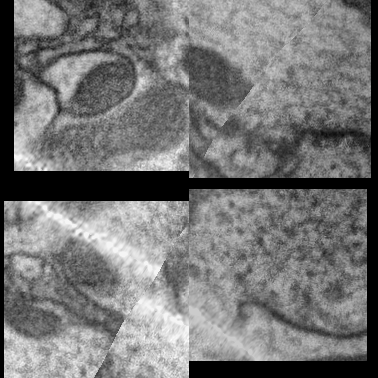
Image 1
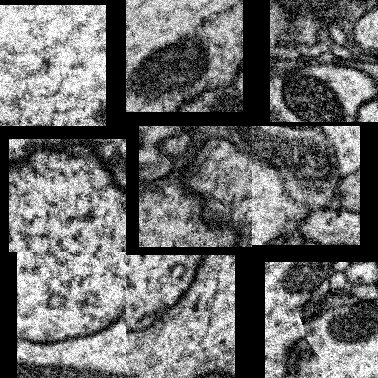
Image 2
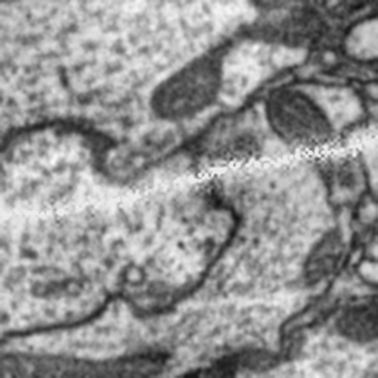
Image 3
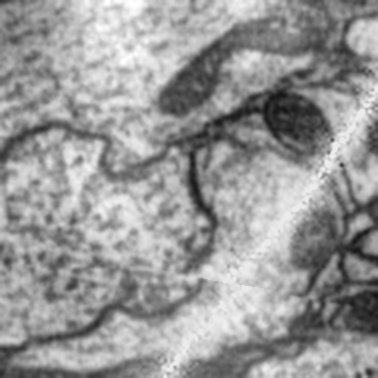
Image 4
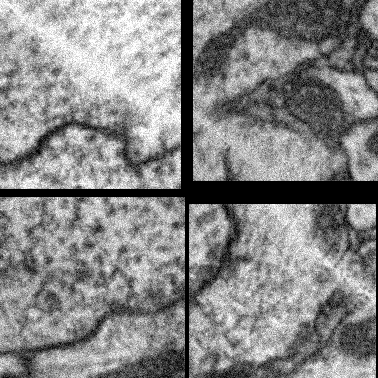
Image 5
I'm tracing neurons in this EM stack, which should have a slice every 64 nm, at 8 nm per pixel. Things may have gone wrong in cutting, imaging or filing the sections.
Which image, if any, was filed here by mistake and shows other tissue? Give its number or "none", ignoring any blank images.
none

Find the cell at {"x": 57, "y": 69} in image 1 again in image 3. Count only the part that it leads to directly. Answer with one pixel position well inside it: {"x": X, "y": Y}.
{"x": 312, "y": 117}

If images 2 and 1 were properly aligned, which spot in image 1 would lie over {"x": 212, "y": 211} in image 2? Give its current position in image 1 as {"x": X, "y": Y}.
{"x": 188, "y": 238}

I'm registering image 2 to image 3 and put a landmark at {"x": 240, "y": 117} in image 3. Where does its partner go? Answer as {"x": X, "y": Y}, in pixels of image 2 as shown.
{"x": 231, "y": 90}

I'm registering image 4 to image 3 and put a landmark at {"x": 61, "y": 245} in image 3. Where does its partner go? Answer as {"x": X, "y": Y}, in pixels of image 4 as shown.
{"x": 35, "y": 253}

